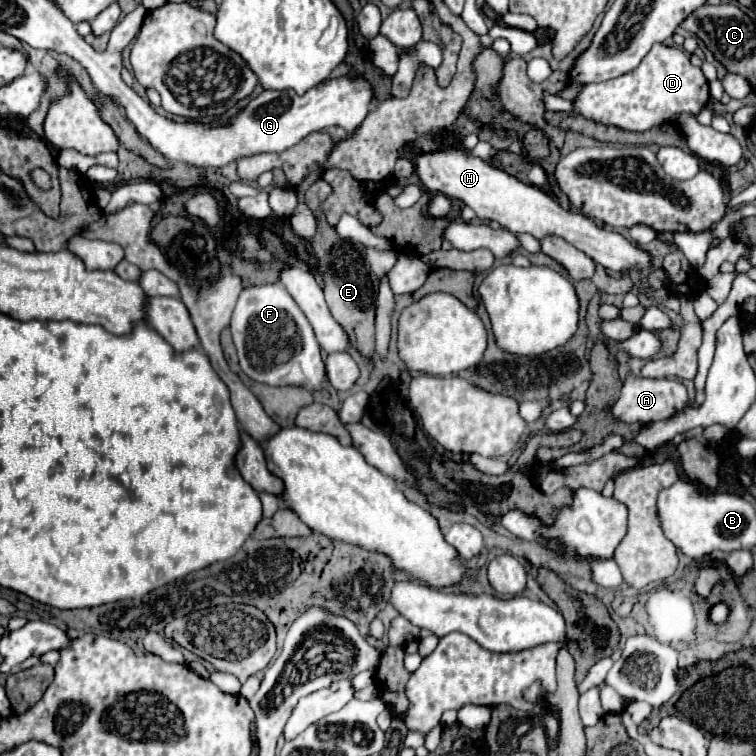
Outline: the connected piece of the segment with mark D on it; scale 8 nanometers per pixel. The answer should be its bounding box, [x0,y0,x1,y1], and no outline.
[574,44,708,132]

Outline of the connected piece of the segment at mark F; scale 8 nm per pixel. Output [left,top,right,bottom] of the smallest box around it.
[230,282,330,396]

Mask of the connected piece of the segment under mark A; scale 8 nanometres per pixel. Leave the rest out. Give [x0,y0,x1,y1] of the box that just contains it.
[612,372,688,426]

